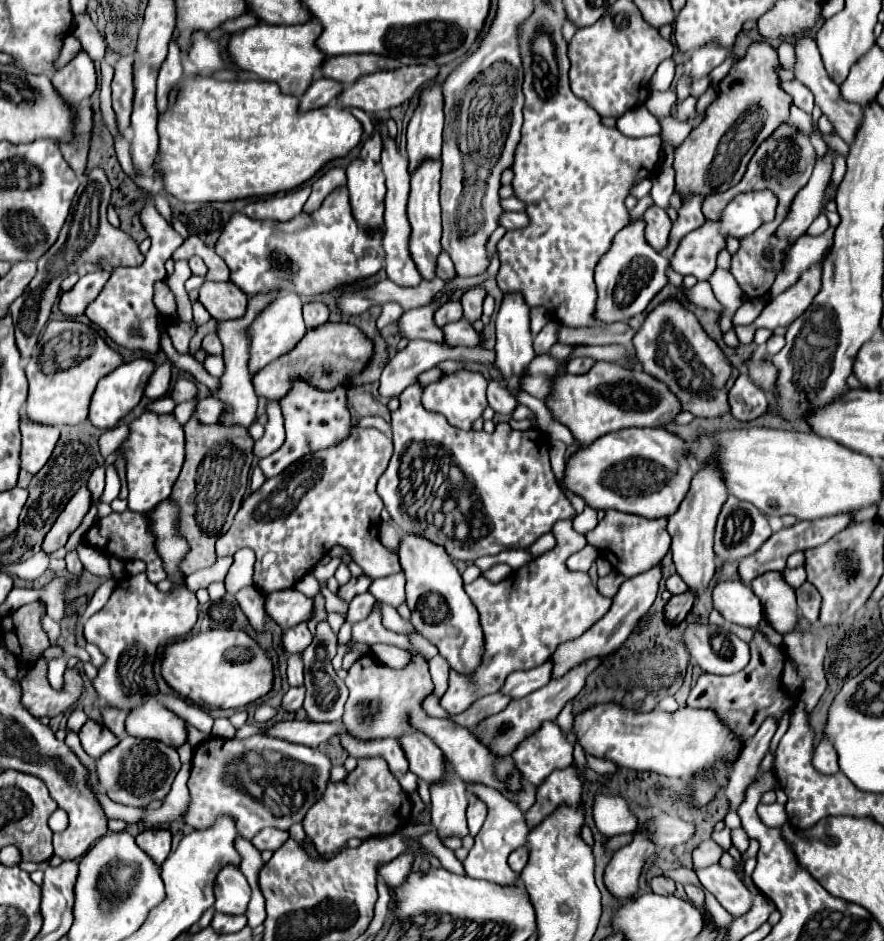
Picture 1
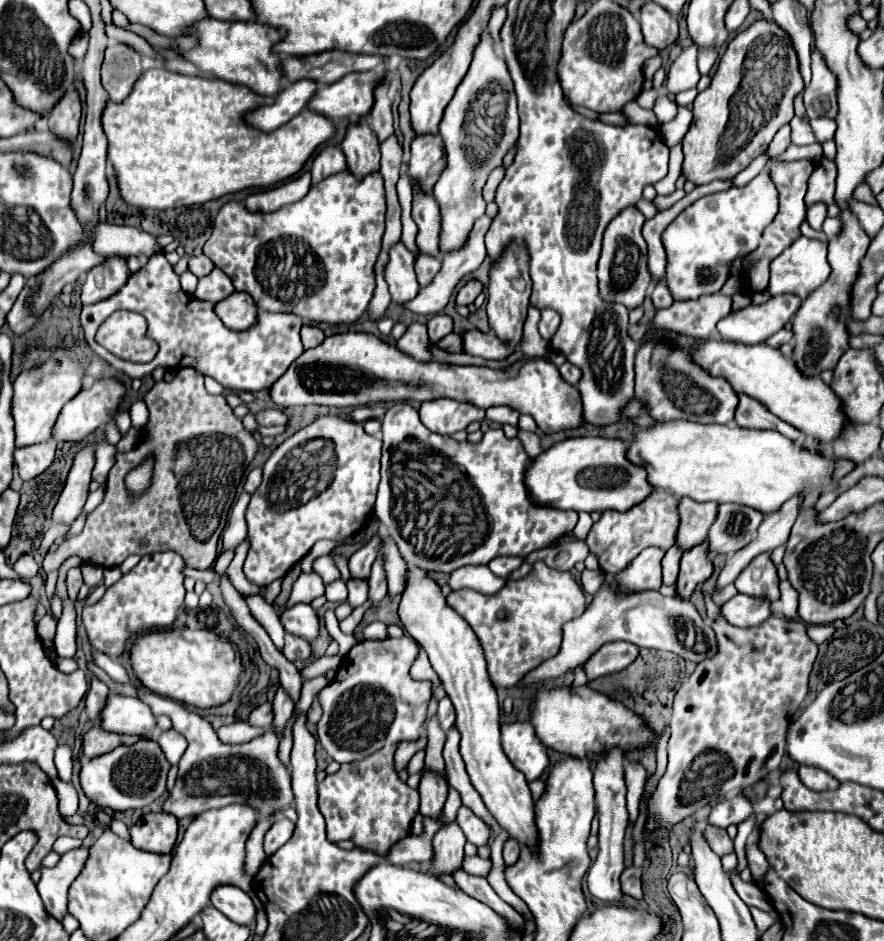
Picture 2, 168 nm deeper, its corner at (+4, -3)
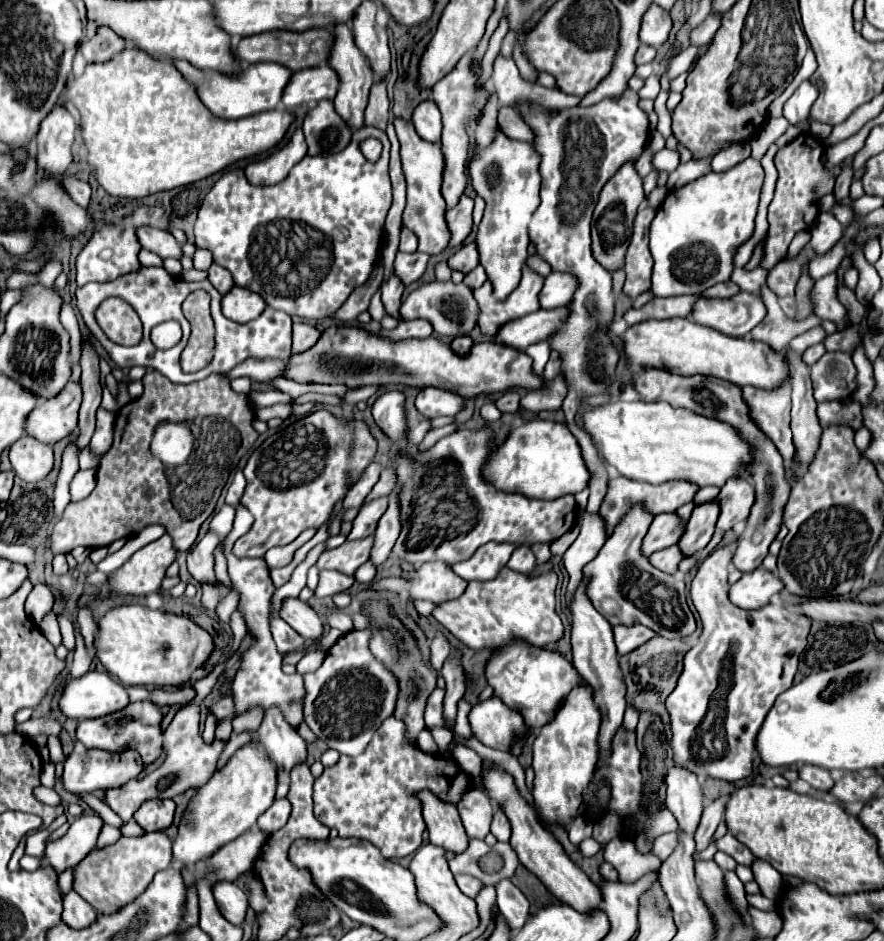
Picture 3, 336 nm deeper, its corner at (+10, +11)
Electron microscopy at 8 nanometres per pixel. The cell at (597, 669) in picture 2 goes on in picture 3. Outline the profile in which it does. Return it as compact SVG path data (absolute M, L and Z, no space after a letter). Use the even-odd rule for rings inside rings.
M630 625L630 627L614 627L614 641L618 647L618 655L626 655L652 639L656 633L644 625Z

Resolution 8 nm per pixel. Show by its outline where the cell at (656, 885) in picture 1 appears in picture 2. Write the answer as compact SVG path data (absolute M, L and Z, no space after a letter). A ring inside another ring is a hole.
M628 867L622 877L620 877L620 883L622 883L622 891L634 899L640 899L642 897L642 883L640 883L640 875L642 875L642 869L640 867Z

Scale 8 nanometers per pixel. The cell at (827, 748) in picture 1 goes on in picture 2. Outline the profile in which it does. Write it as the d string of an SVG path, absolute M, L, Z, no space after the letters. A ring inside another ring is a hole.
M800 767L798 775L800 775L800 781L812 791L832 791L840 787L840 783L832 779L832 775L828 775L826 771L820 771L818 767Z

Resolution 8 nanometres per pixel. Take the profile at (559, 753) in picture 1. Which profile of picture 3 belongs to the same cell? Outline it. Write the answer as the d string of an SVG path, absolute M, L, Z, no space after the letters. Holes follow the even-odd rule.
M498 697L474 705L468 719L474 737L486 747L500 751L510 751L512 743L528 733L522 715L506 707Z

